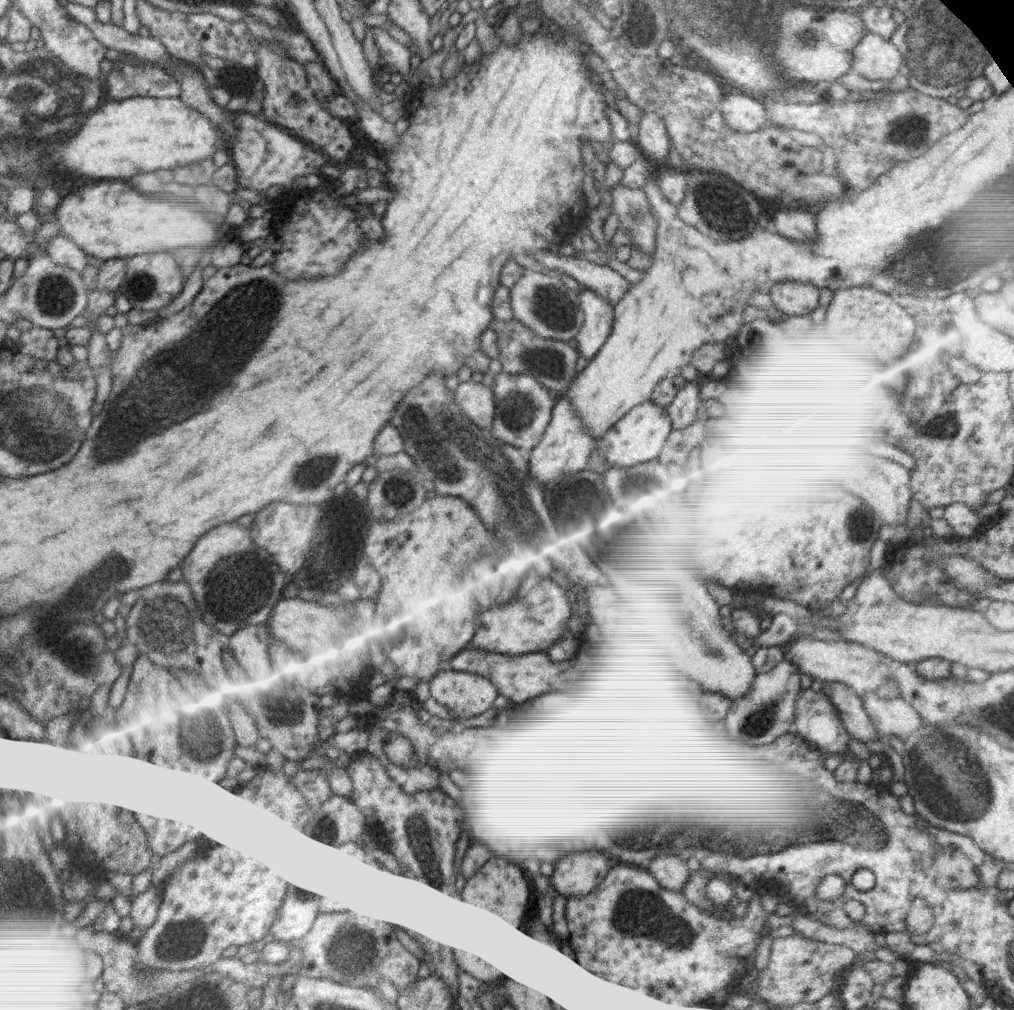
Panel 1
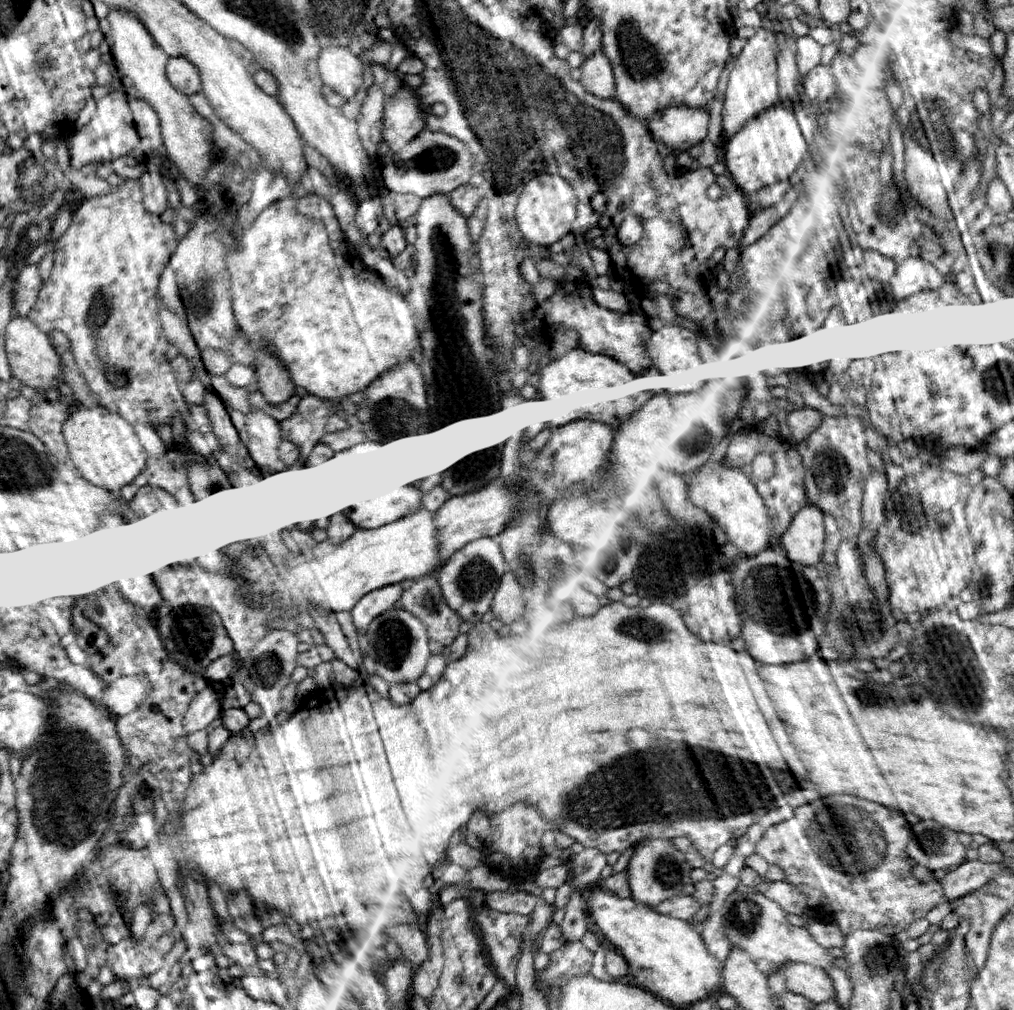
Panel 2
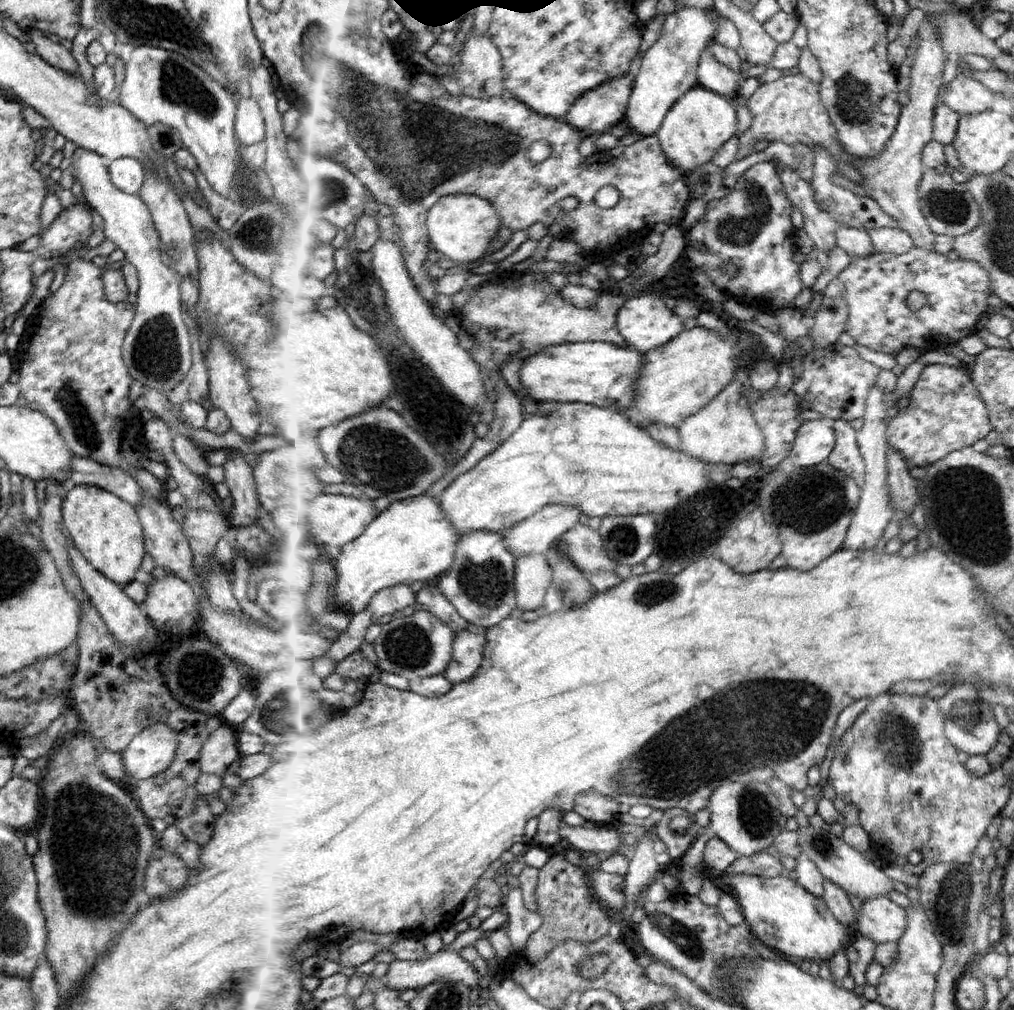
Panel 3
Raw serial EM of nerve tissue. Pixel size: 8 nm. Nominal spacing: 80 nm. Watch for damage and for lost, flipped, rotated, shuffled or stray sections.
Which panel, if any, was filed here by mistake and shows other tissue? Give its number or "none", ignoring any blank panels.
none

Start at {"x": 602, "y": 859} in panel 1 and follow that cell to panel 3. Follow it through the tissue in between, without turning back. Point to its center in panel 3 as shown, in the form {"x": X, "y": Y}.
{"x": 602, "y": 108}

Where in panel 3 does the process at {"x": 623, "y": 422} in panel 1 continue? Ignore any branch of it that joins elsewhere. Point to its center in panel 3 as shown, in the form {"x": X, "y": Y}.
{"x": 337, "y": 520}

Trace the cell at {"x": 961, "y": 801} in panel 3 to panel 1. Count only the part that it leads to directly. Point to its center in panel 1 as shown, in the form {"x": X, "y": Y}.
{"x": 28, "y": 414}

